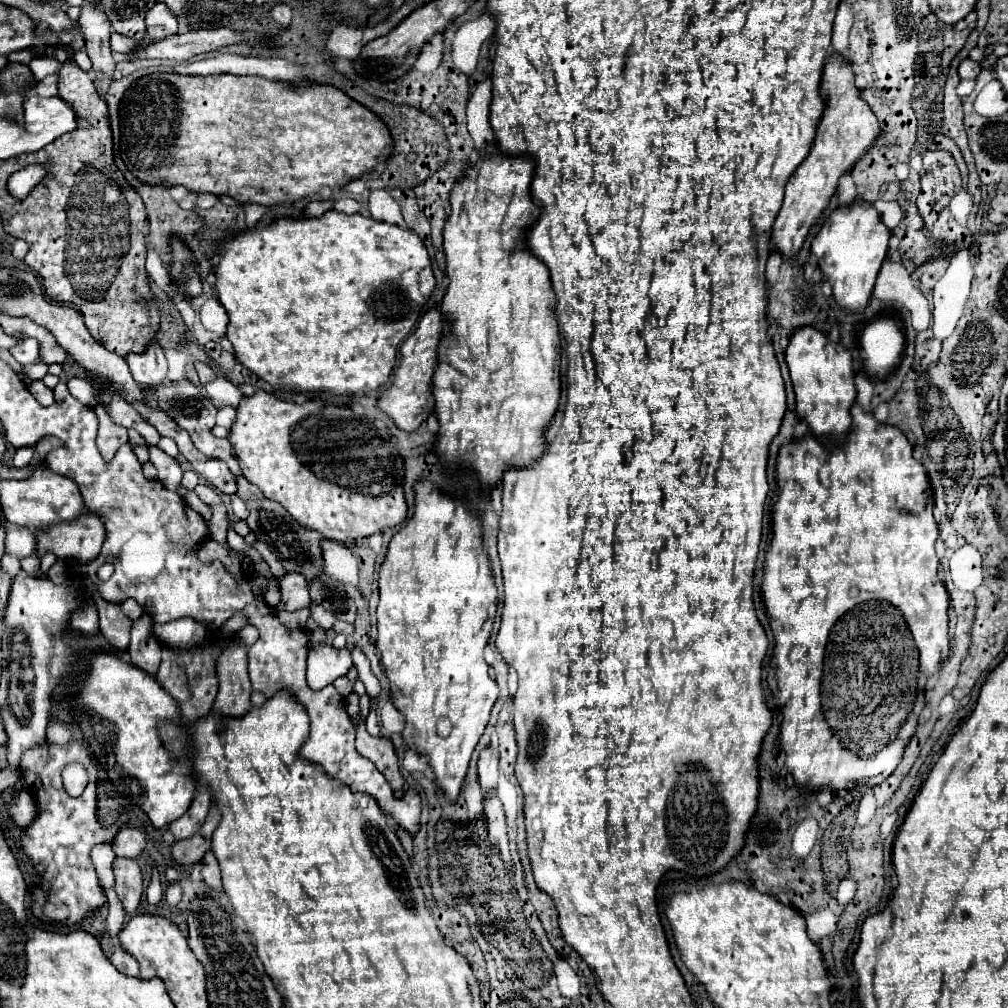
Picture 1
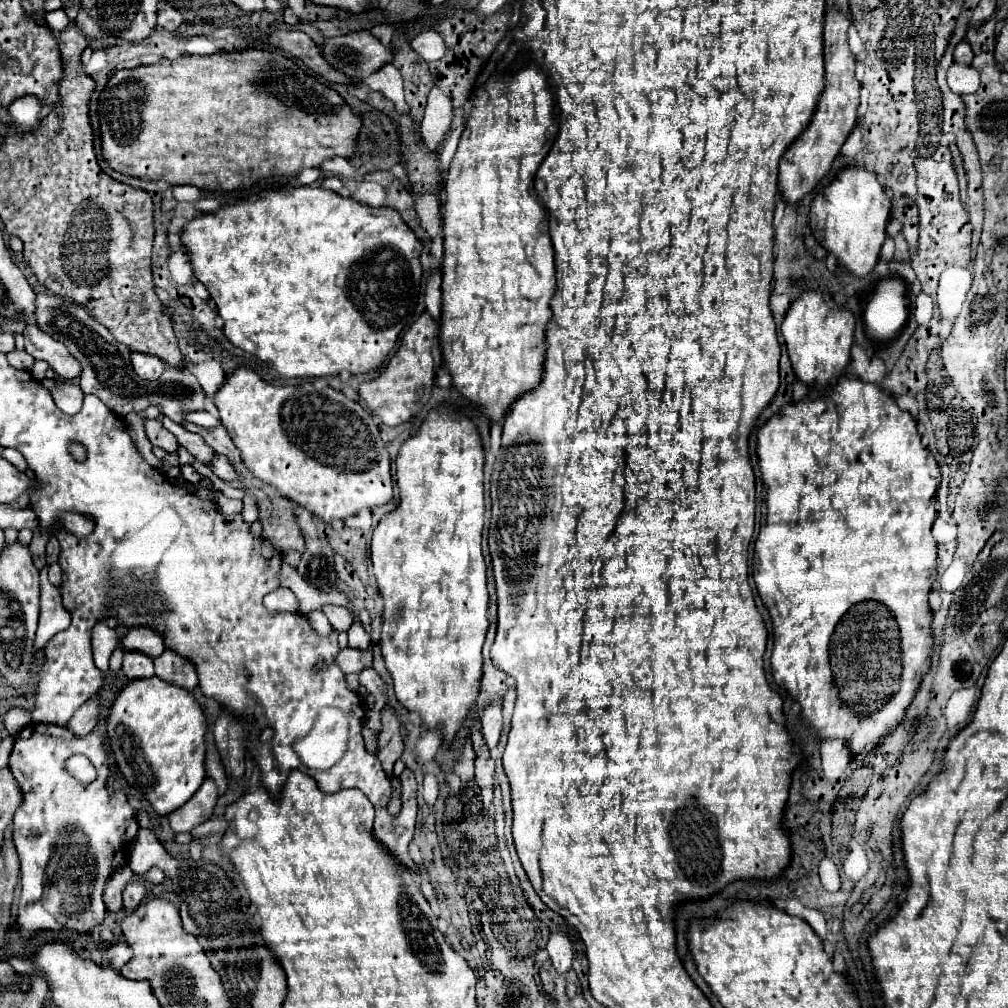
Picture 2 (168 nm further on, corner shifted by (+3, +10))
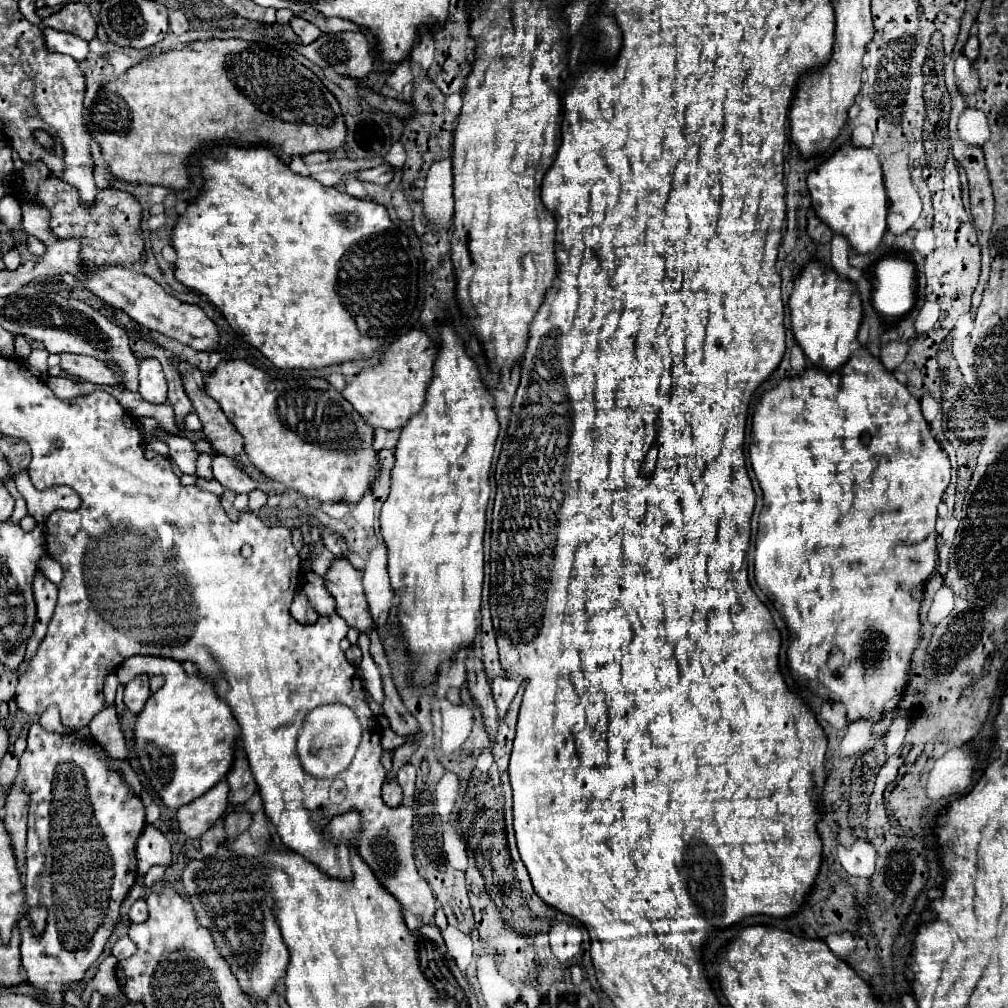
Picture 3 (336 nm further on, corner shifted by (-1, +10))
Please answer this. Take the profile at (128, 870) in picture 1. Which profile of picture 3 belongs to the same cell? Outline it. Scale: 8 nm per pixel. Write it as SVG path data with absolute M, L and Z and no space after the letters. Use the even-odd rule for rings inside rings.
M137 899L129 909L129 921L131 923L143 923L143 921L147 921L147 917L149 917L149 911L147 911L145 899Z

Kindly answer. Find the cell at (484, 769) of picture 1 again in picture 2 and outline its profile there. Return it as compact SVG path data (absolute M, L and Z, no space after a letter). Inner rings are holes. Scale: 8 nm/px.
M495 701L489 705L481 717L481 729L483 729L483 739L489 749L495 749L499 743L499 733L503 727L503 717L501 717L501 703Z

